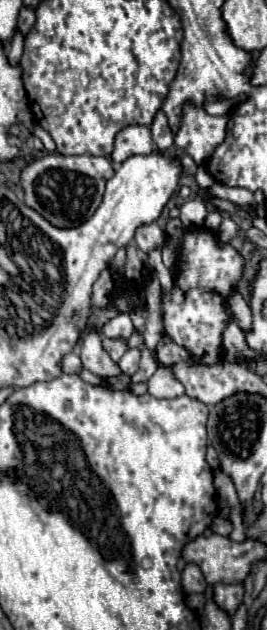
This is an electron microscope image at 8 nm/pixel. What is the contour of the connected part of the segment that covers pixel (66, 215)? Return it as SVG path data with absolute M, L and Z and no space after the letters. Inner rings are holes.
M49 153L23 167L19 185L23 189L23 199L27 207L35 209L53 227L73 229L93 217L95 209L101 203L105 183L109 177L113 177L113 173L113 165L107 157Z

